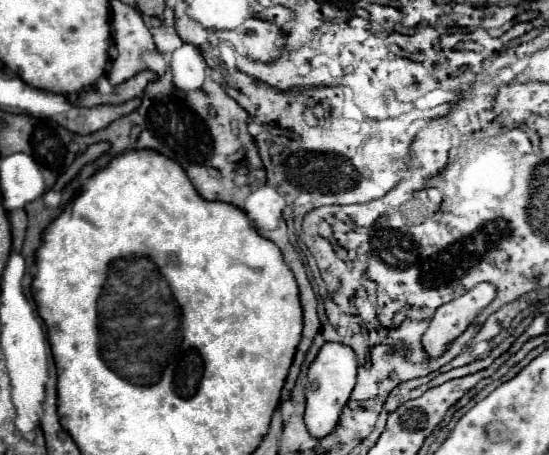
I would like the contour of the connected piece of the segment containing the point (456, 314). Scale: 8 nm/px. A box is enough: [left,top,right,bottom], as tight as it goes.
[422,283,496,357]

